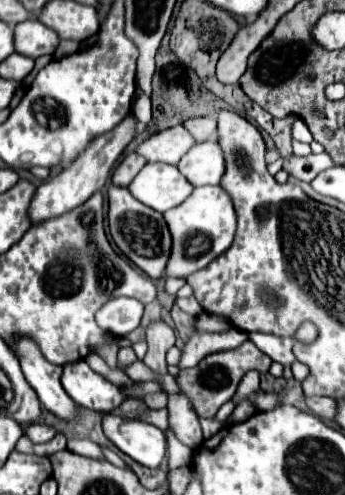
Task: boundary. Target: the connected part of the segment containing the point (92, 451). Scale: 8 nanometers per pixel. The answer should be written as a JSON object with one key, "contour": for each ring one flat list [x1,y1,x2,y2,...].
{"contour":[[72,439,68,443,68,449,78,453,78,455,82,455,82,457,92,457,92,459,100,459,102,457,102,459,106,459,102,449,94,441,90,441,90,439]]}

